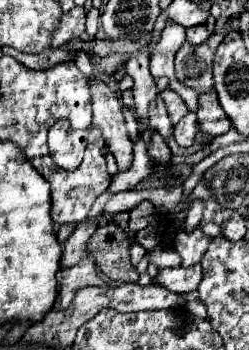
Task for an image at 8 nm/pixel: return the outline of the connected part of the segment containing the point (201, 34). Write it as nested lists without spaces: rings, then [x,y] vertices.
[[[198,25],[198,27],[190,27],[186,29],[186,41],[192,45],[202,45],[208,39],[208,29],[206,25]]]

